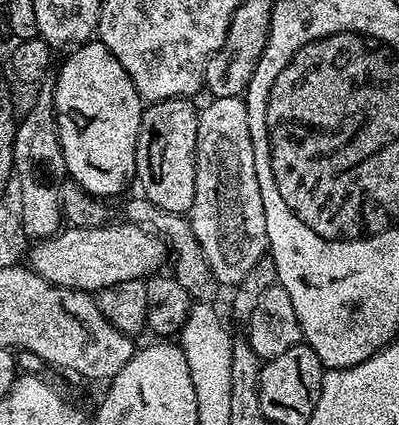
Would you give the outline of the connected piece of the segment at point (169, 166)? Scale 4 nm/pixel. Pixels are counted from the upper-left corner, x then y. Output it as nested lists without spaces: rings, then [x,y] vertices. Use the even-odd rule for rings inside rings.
[[[172,97],[166,101],[155,101],[144,106],[141,115],[141,126],[139,127],[139,135],[137,136],[137,171],[135,174],[136,184],[141,184],[140,192],[143,194],[145,200],[152,203],[155,207],[159,207],[168,213],[180,213],[182,215],[188,214],[192,210],[195,203],[195,175],[197,174],[197,136],[199,135],[199,123],[197,122],[199,116],[198,106],[193,106],[192,100],[184,97]]]

